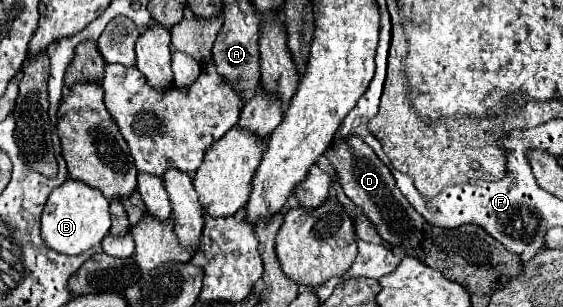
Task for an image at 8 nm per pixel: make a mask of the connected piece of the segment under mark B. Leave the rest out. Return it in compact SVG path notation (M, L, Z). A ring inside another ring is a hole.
M67 179L63 185L51 191L43 217L41 217L41 237L47 247L63 253L63 255L79 255L87 253L91 247L101 243L101 239L109 233L111 217L109 217L109 199L83 181Z

